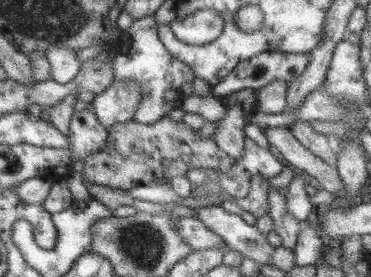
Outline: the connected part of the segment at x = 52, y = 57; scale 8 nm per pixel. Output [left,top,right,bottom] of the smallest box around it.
[44,45,82,86]

